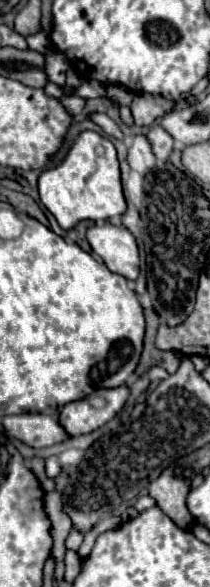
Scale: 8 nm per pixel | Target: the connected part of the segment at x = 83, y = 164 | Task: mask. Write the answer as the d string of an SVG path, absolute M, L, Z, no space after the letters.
M82 131L64 161L42 171L38 177L38 193L42 205L56 217L62 229L72 229L84 219L106 221L112 215L122 215L126 211L126 201L122 195L120 167L114 145L94 131Z

